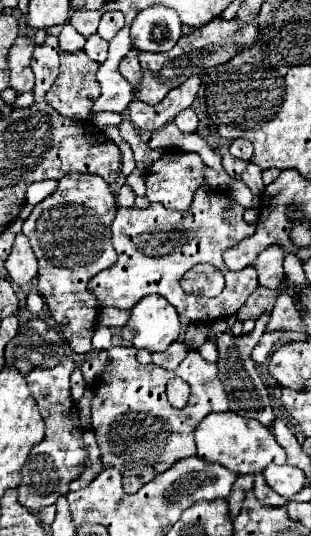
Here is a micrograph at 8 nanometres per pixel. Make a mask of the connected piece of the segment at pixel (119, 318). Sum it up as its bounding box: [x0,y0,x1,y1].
[99,308,129,326]

